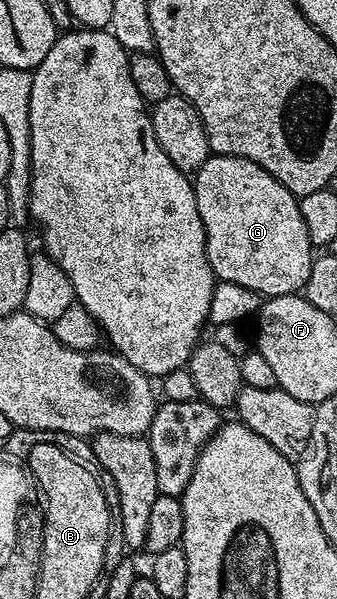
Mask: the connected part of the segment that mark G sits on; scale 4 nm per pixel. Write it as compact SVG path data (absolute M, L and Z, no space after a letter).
M229 154L209 156L202 168L196 171L194 185L198 216L202 216L206 232L208 263L219 281L242 284L242 288L250 288L268 298L303 291L314 261L314 247L310 236L306 236L306 224L302 224L302 212L296 195L258 164Z

